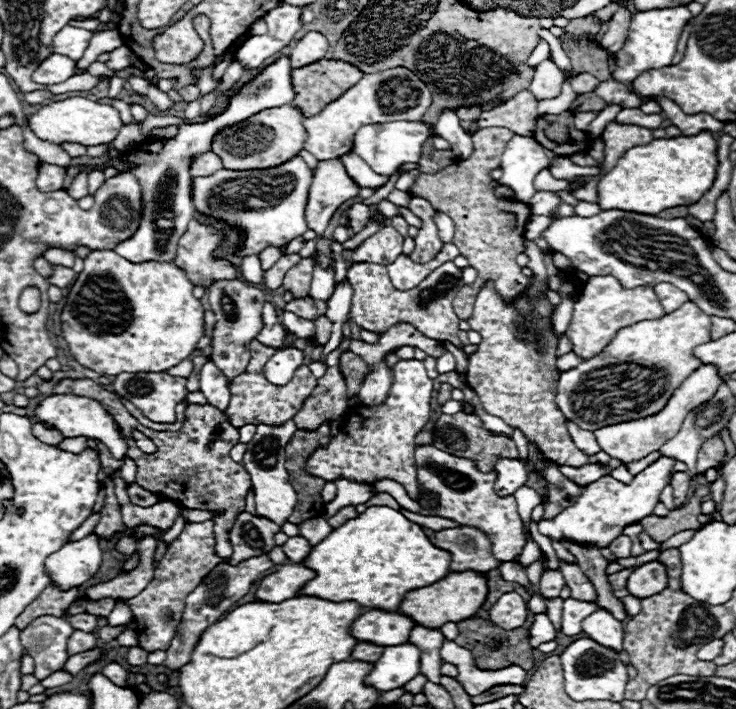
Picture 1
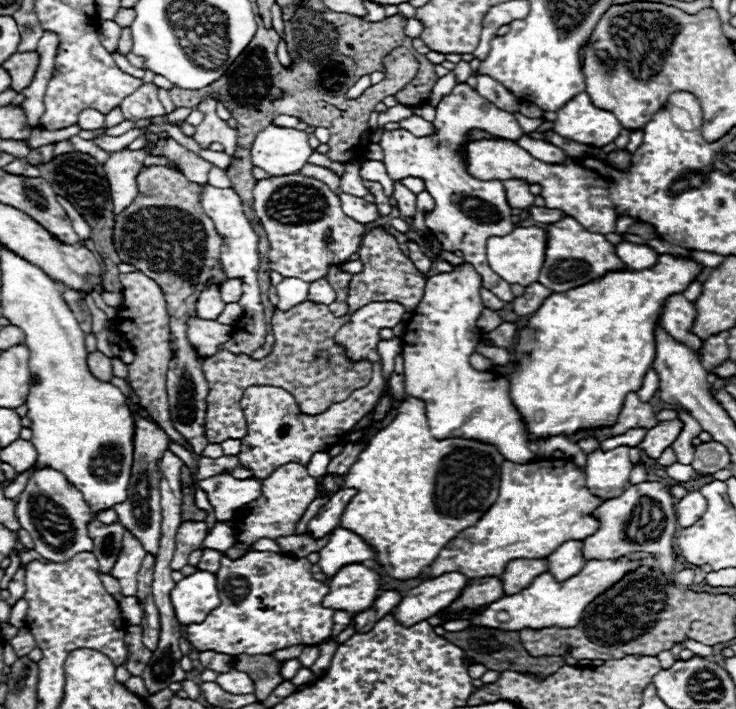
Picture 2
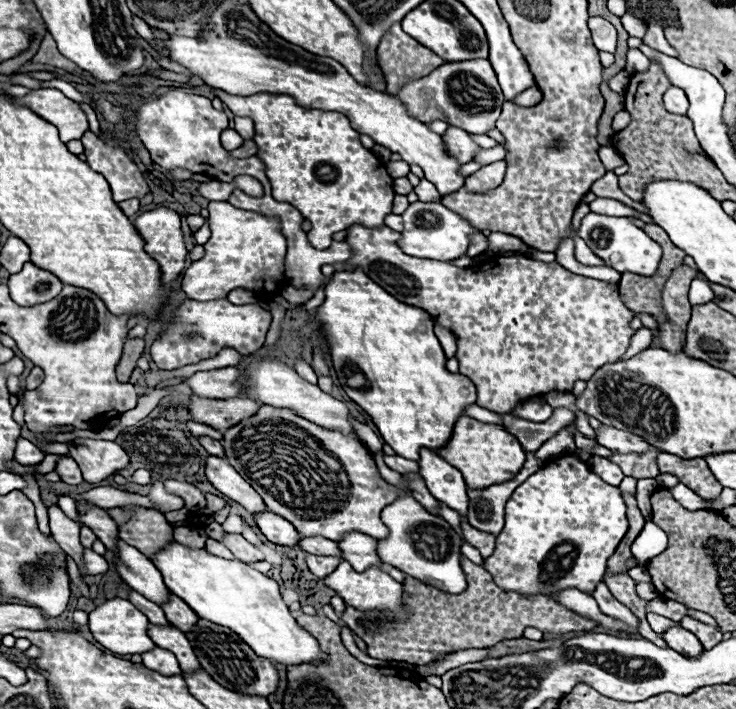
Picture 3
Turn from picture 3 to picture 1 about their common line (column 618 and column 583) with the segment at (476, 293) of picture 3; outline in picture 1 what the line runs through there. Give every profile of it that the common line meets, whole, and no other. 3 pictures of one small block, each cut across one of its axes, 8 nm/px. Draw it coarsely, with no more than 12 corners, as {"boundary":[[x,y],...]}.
{"boundary":[[592,276],[566,330],[584,360],[662,310],[650,286]]}

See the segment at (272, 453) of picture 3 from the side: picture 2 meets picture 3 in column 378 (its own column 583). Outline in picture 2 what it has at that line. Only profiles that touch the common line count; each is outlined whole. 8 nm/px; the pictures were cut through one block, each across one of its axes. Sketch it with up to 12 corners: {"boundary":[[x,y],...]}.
{"boundary":[[570,460],[500,468],[496,504],[432,578],[500,576],[598,528]]}

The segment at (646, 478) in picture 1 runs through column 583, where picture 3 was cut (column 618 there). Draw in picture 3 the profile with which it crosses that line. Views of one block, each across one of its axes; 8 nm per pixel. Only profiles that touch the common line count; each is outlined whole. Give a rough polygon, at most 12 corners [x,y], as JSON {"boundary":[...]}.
{"boundary":[[578,454],[528,476],[484,568],[524,596],[592,594],[628,530]]}

